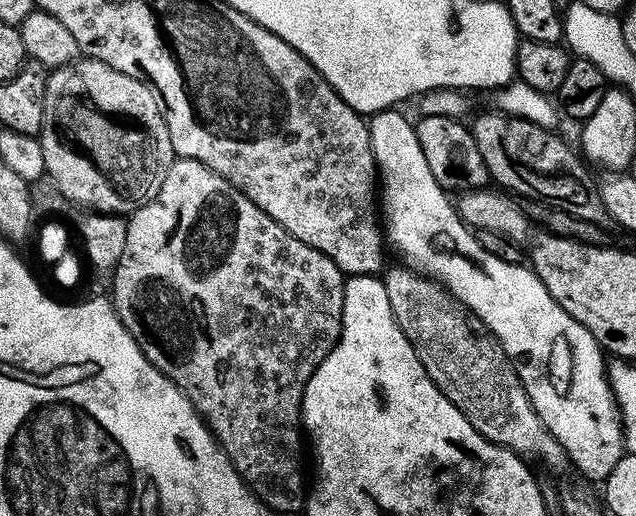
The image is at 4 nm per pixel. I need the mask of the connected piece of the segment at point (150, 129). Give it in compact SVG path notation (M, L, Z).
M80 58L72 64L66 64L64 68L50 69L45 86L45 118L37 138L45 154L46 175L58 186L60 194L72 205L80 204L78 206L80 209L107 212L111 216L126 217L141 206L145 206L153 198L157 198L157 190L161 190L161 182L165 182L165 174L169 174L171 165L177 159L173 142L169 142L169 130L165 126L163 106L154 90L147 84L142 84L137 78L129 78L129 74L121 74L121 70L113 70L113 66L90 58Z

